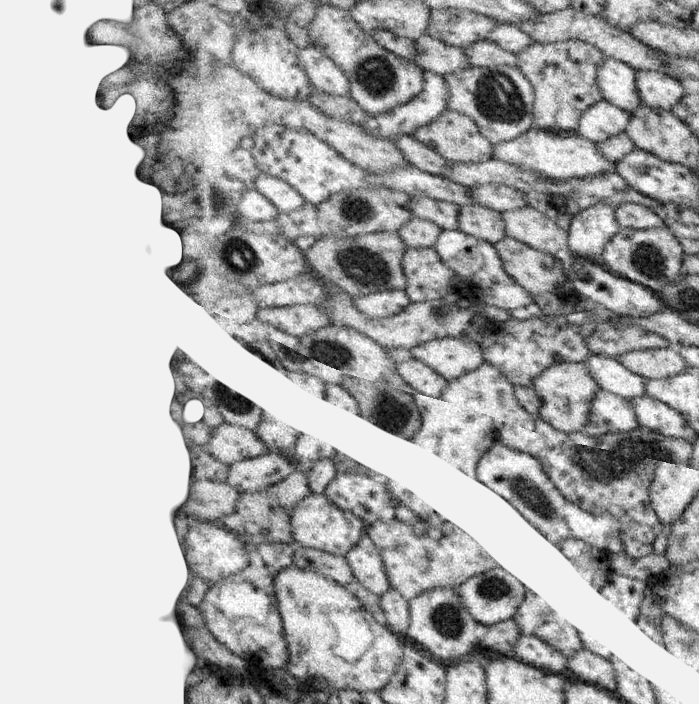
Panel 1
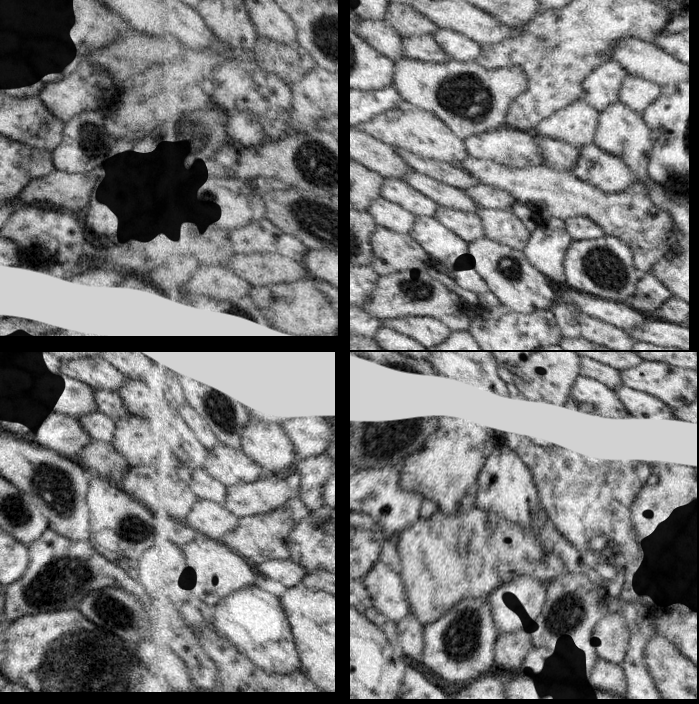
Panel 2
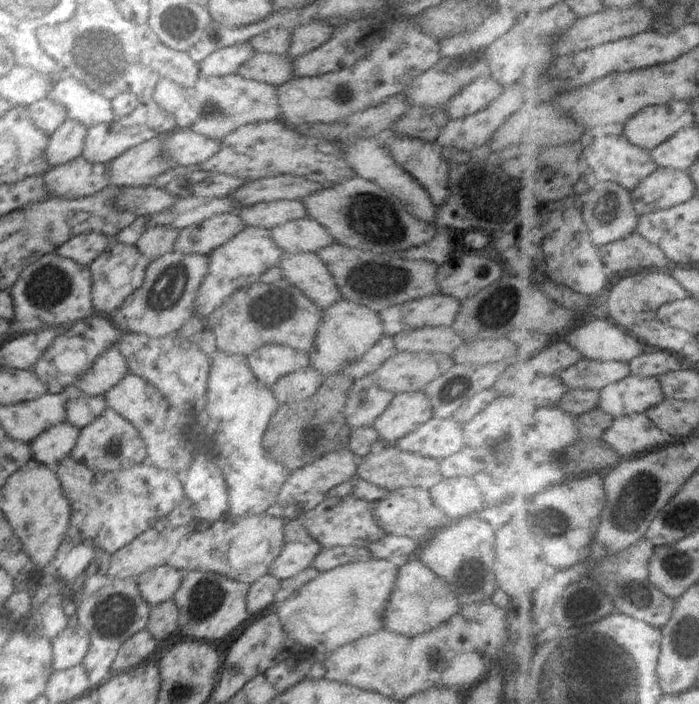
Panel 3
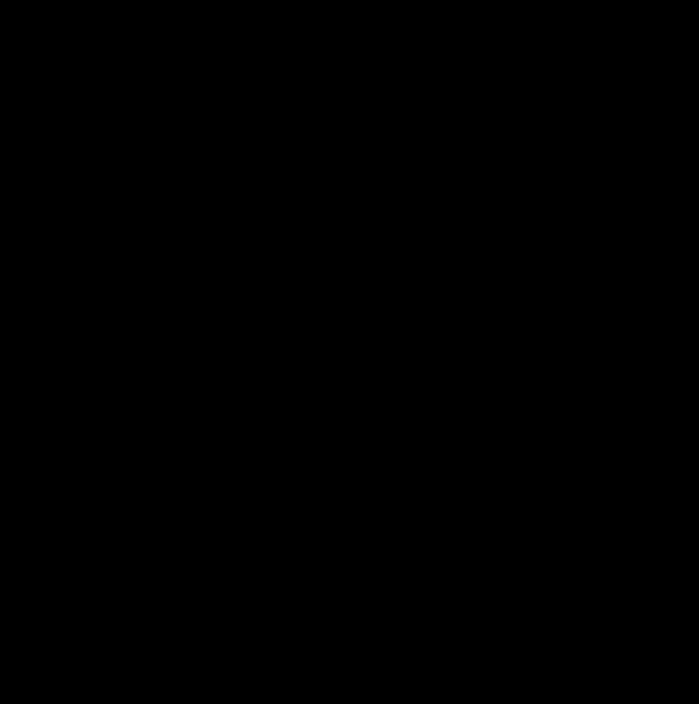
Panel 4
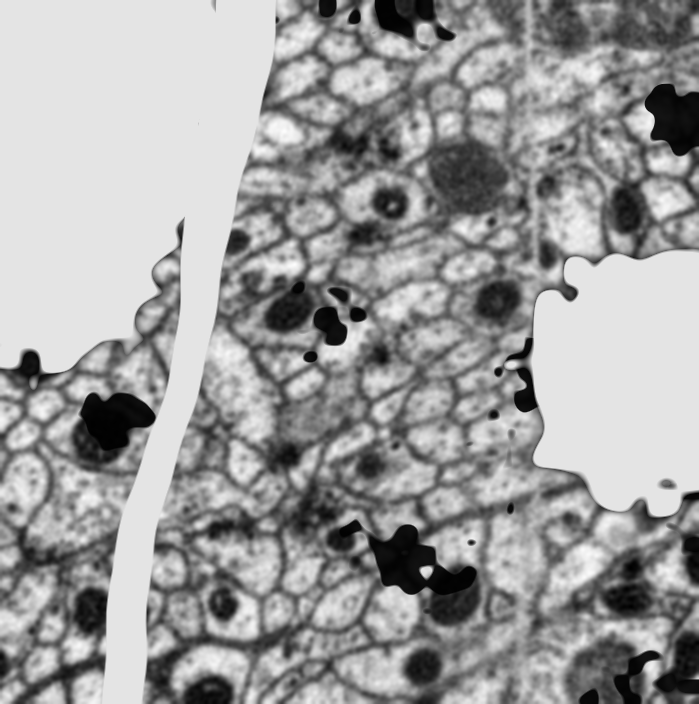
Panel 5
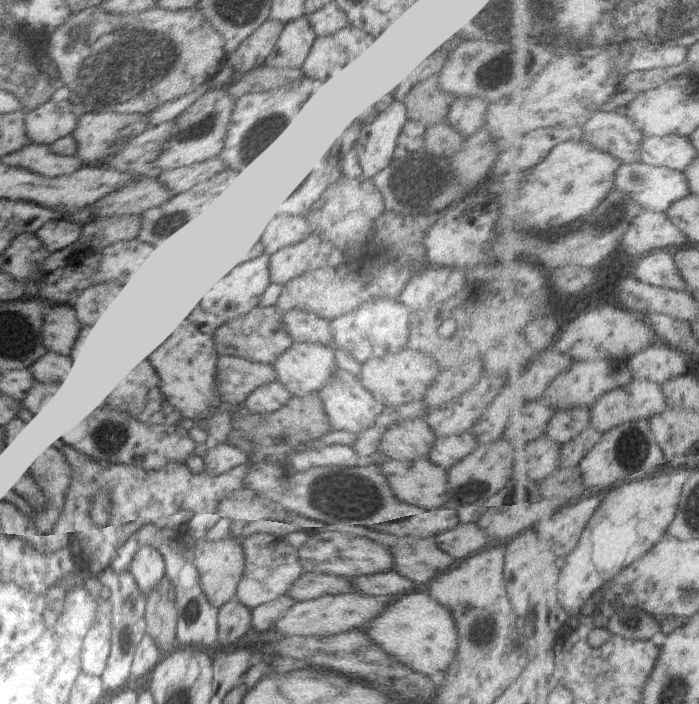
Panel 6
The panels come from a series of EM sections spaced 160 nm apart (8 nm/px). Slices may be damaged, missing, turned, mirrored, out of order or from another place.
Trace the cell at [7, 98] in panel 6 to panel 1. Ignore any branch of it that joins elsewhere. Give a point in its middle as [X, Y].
[617, 81]

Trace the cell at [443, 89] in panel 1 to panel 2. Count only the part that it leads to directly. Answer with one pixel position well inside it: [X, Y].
[324, 93]

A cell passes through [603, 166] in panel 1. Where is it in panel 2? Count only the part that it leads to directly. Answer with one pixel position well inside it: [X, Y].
[506, 146]

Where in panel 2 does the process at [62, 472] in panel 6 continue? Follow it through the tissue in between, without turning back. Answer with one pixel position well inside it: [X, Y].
[660, 510]

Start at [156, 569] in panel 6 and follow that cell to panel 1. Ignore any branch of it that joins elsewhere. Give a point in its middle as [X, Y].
[493, 596]

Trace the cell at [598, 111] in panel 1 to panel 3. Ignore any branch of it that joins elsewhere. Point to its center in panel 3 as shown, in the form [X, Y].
[102, 144]

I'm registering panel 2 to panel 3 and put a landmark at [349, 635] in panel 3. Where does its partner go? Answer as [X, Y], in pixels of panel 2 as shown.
[329, 675]

